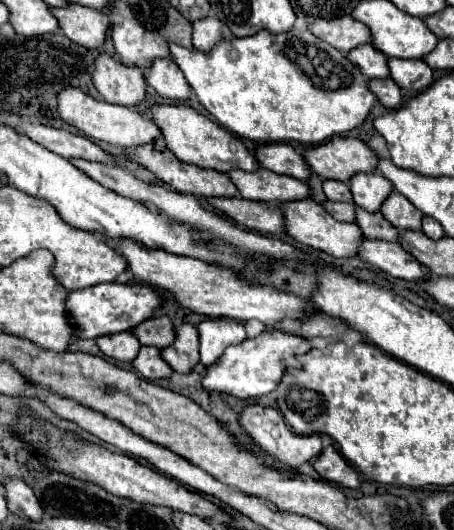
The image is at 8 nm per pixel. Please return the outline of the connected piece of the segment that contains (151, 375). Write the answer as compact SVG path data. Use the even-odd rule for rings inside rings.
M140 347L140 353L132 361L132 365L148 381L170 377L170 373L172 373L170 365L164 359L160 359L160 349L158 347Z

